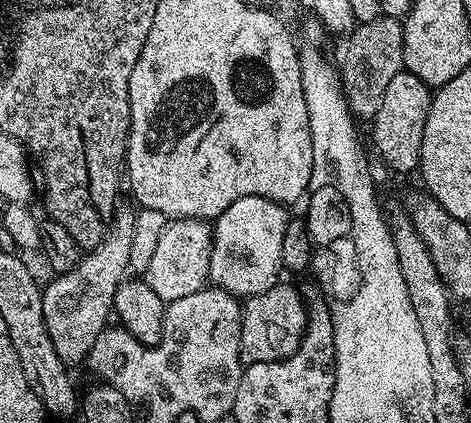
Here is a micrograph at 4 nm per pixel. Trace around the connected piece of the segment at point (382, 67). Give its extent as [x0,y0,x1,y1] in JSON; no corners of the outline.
[339,16,403,122]

